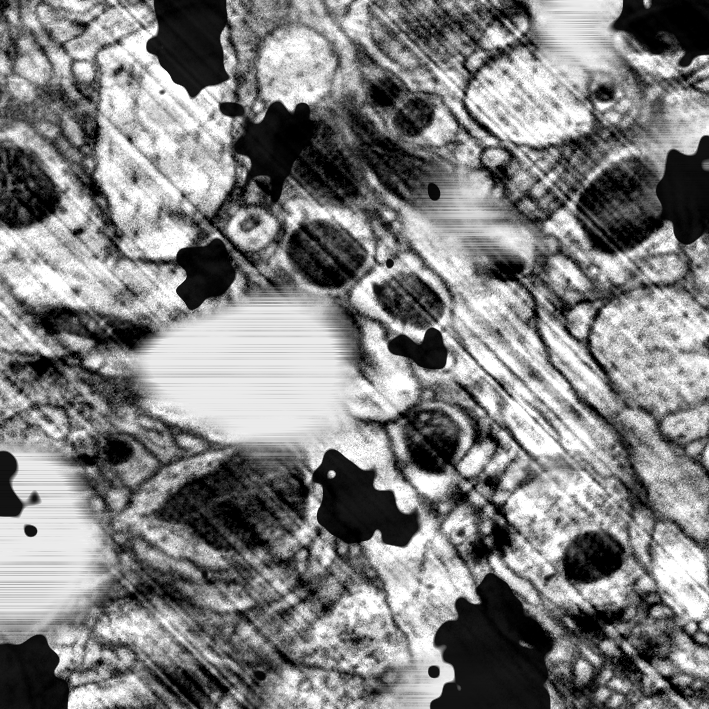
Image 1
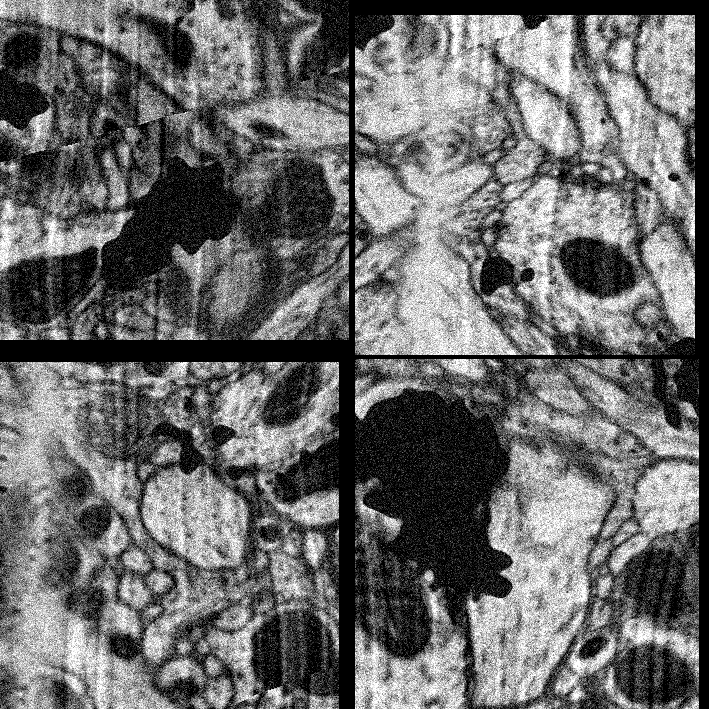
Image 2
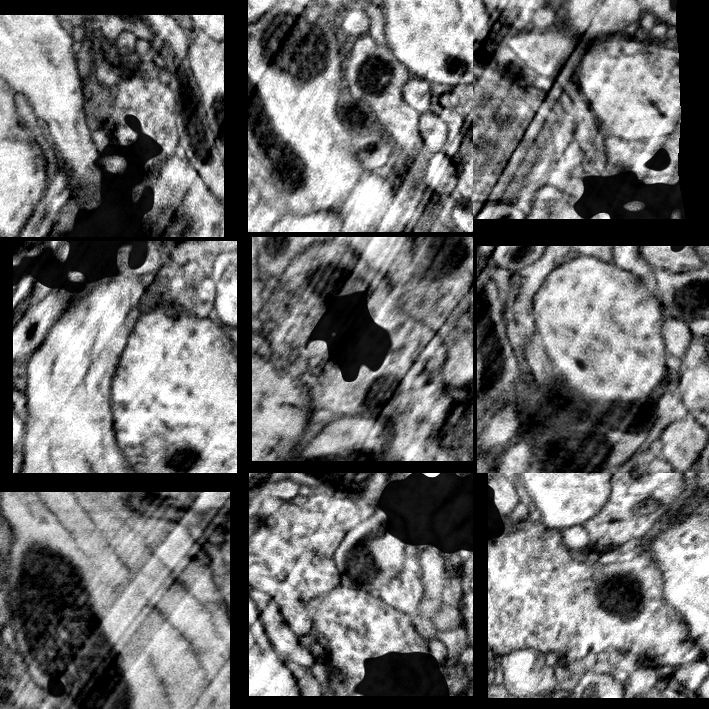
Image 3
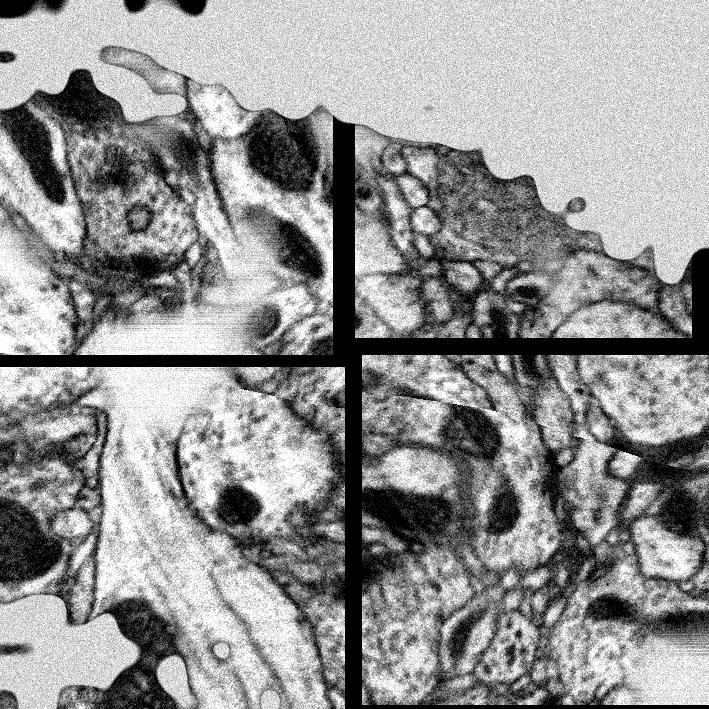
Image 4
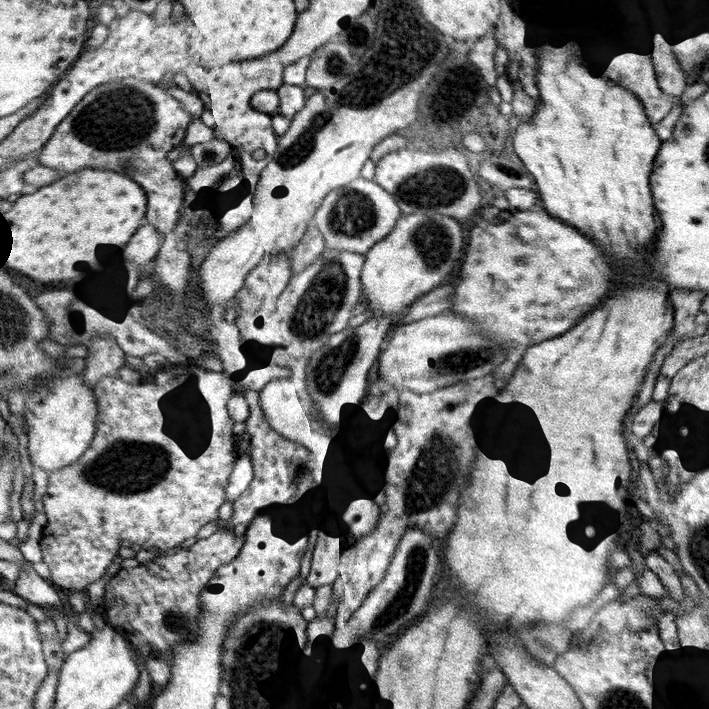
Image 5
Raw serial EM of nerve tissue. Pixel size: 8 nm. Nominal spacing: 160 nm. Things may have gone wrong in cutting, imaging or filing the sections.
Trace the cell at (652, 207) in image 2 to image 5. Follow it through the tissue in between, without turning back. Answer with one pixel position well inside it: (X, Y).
(105, 358)

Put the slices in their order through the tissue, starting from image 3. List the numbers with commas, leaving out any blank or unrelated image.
3, 4, 5, 2, 1

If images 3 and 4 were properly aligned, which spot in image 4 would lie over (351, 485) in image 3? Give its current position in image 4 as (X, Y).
(455, 541)

